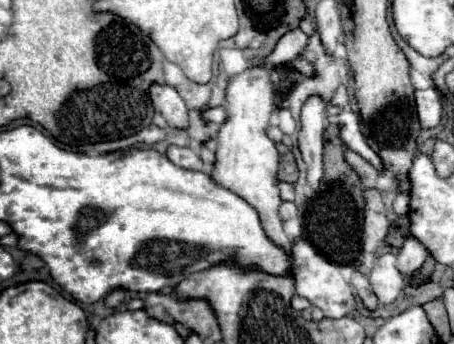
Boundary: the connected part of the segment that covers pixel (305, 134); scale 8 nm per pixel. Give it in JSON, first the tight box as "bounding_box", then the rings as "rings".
{"bounding_box":[299,94,327,190],"rings":[[[311,94],[301,108],[299,148],[307,164],[307,180],[313,190],[319,190],[319,180],[323,176],[323,134],[327,126],[327,102],[319,94]]]}

